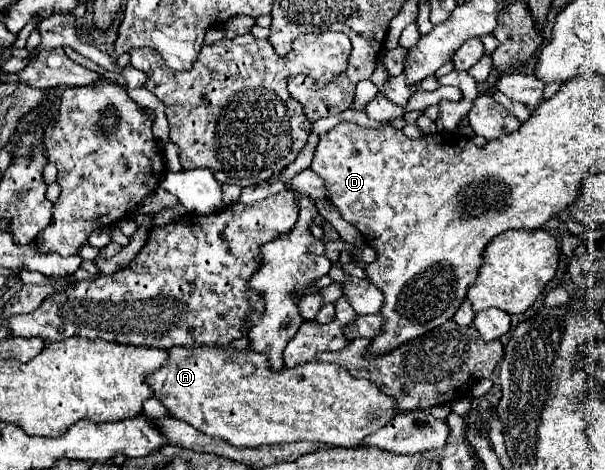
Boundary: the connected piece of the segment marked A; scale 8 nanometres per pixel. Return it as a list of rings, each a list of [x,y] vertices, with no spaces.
[[[171,348],[169,360],[163,368],[147,376],[155,398],[169,408],[173,418],[179,418],[197,430],[227,440],[235,446],[273,446],[291,442],[315,442],[341,448],[365,448],[363,440],[371,432],[385,426],[395,416],[395,398],[389,398],[377,384],[351,378],[351,374],[337,364],[307,362],[295,370],[273,372],[263,354],[251,350],[225,350],[225,348]]]

